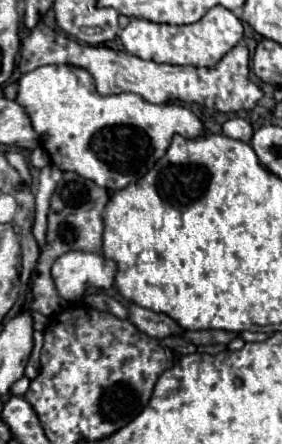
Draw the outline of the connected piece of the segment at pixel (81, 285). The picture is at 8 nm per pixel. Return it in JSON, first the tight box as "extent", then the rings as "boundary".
{"extent":[52,251,116,301],"boundary":[[[70,251],[58,257],[52,265],[56,291],[66,301],[78,301],[88,287],[108,289],[114,283],[116,263],[100,253]]]}

